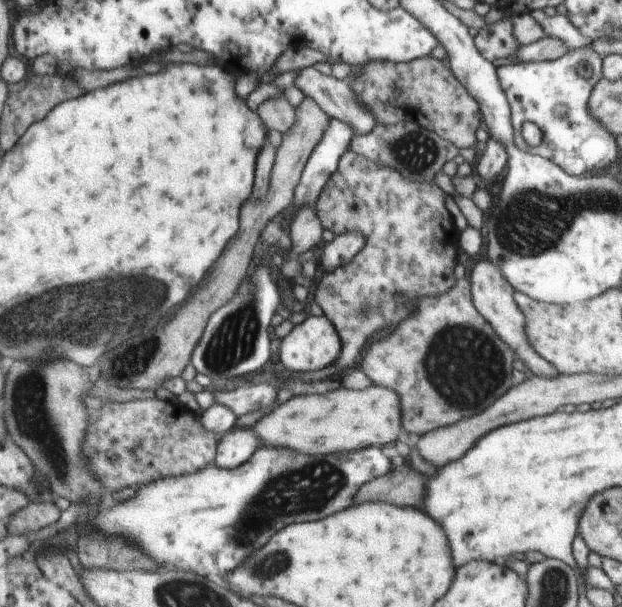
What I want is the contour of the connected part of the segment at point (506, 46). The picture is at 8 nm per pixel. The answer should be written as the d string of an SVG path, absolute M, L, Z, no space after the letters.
M509 16L483 25L472 39L479 54L489 62L512 54L518 46L512 36Z

